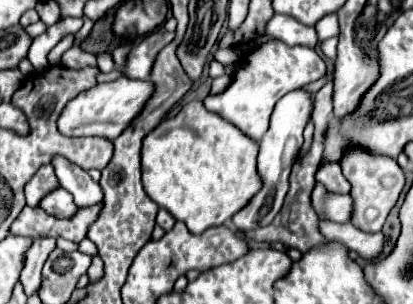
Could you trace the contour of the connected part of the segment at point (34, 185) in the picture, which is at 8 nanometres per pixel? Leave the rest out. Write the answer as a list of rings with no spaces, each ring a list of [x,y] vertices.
[[[42,165],[34,177],[26,183],[26,201],[30,207],[38,205],[38,199],[42,199],[42,195],[46,195],[46,191],[52,191],[54,187],[58,187],[58,179],[54,179],[54,167],[50,165]]]

